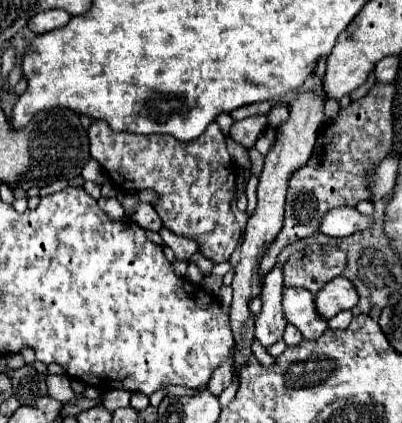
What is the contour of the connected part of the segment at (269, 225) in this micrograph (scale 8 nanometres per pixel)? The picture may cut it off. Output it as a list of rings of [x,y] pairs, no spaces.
[[[307,91],[307,93],[301,93],[295,99],[291,99],[289,119],[275,127],[277,137],[275,137],[269,153],[265,155],[265,165],[263,165],[263,173],[259,177],[259,187],[257,187],[257,199],[259,199],[257,209],[249,217],[245,237],[241,243],[241,261],[235,267],[235,279],[231,285],[233,287],[233,303],[231,303],[231,311],[229,311],[231,329],[233,329],[235,339],[243,339],[243,347],[239,347],[239,351],[235,351],[235,373],[239,373],[239,367],[243,367],[243,359],[247,359],[247,351],[251,351],[251,341],[255,337],[255,331],[253,331],[255,315],[247,307],[251,297],[261,295],[261,283],[259,283],[259,277],[255,275],[255,271],[259,271],[259,259],[263,257],[263,251],[267,251],[267,247],[271,245],[271,239],[275,239],[277,231],[281,231],[281,227],[283,227],[287,179],[289,179],[291,171],[297,171],[299,167],[303,167],[303,163],[307,163],[307,159],[311,157],[315,139],[317,139],[317,131],[319,131],[321,123],[325,121],[325,113],[323,113],[325,101],[327,101],[325,91],[319,91],[319,93]]]

